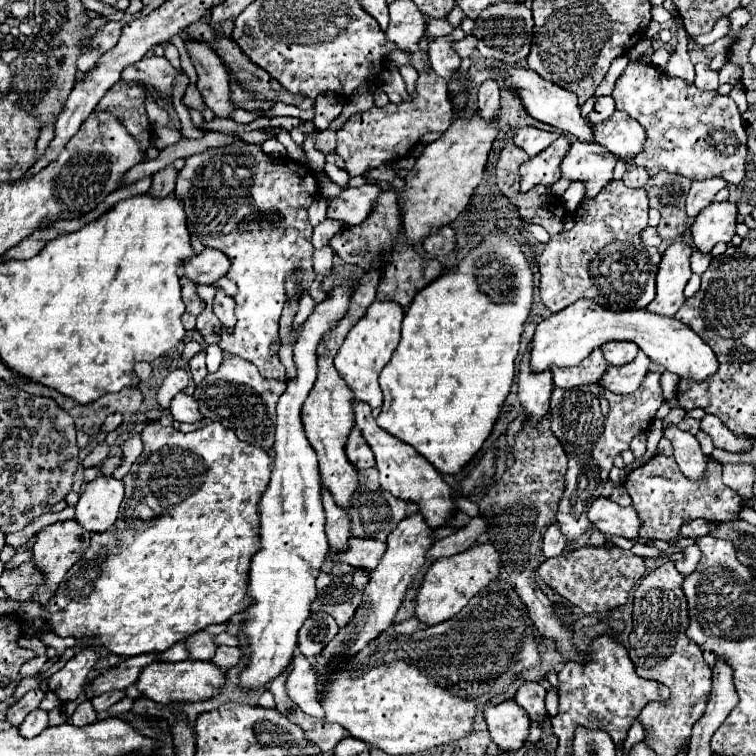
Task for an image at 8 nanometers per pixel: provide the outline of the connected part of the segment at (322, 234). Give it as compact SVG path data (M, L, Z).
M326 219L322 221L320 225L314 227L314 235L312 235L312 245L314 249L322 249L330 243L330 239L342 231L342 223L340 221L332 221L332 219Z

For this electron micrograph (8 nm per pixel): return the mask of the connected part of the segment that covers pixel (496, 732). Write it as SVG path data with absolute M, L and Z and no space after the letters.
M514 699L496 707L488 707L484 717L490 729L490 737L500 751L518 751L526 743L530 719Z

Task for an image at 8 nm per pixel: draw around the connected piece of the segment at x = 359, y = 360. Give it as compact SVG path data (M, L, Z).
M374 301L368 309L368 313L350 329L346 335L346 341L342 343L338 355L336 355L336 369L346 381L346 385L354 391L354 397L358 401L368 403L372 409L382 407L382 389L378 385L378 375L384 369L384 365L392 359L394 349L400 341L400 325L404 319L404 311L400 305L394 305L394 301Z

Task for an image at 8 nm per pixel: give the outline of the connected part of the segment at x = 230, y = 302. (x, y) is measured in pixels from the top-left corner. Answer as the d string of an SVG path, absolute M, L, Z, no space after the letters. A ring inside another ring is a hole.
M216 287L216 297L214 297L214 315L220 319L224 329L230 329L236 325L236 315L234 315L234 299L228 297L222 289Z

